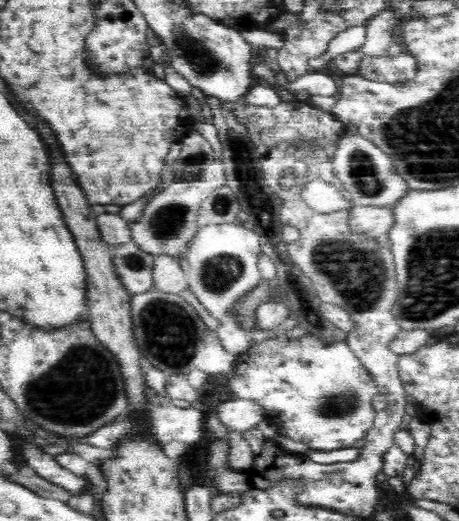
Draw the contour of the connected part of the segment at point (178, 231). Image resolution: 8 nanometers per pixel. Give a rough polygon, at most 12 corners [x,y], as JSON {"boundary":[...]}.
{"boundary":[[221,159],[199,181],[174,181],[155,194],[131,240],[149,254],[186,255],[197,213],[226,184]]}

